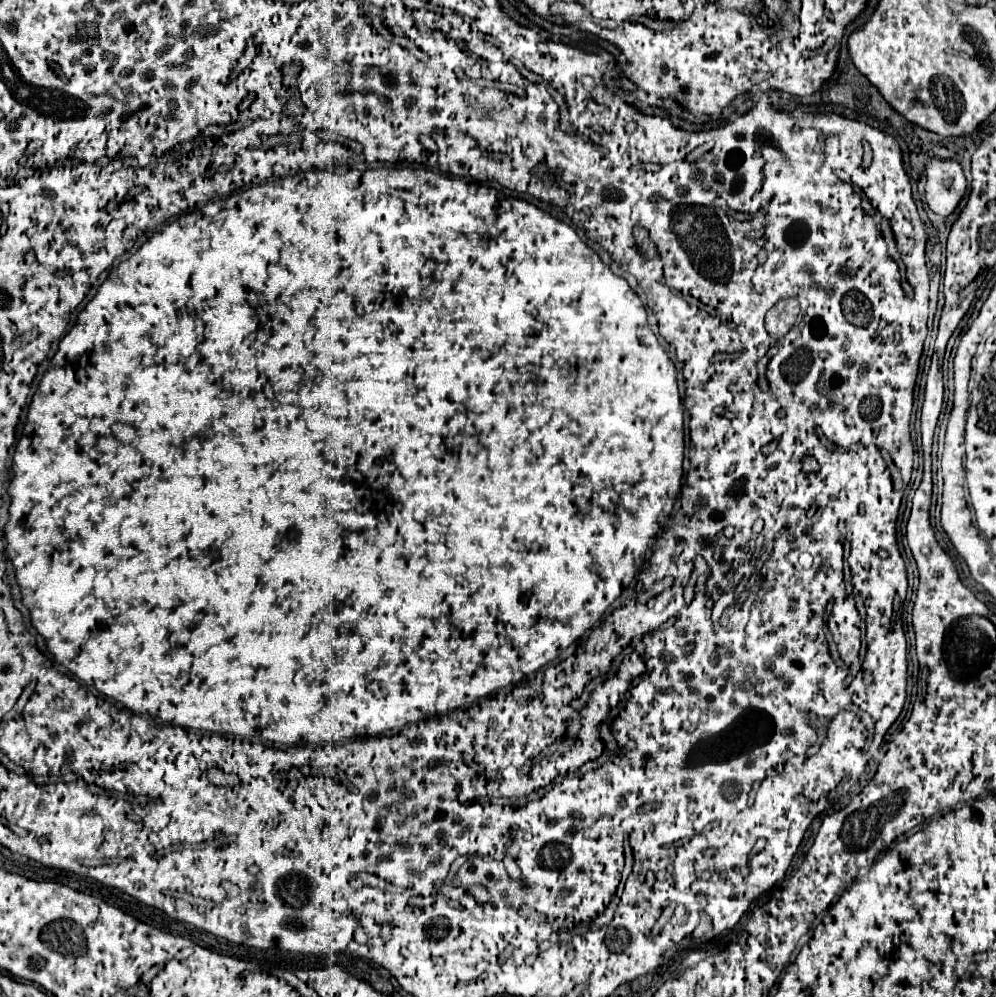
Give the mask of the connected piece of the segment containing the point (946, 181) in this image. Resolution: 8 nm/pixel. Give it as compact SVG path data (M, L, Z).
M931 159L927 163L925 173L927 173L925 201L929 209L941 217L949 217L961 203L967 189L961 165L957 161Z

